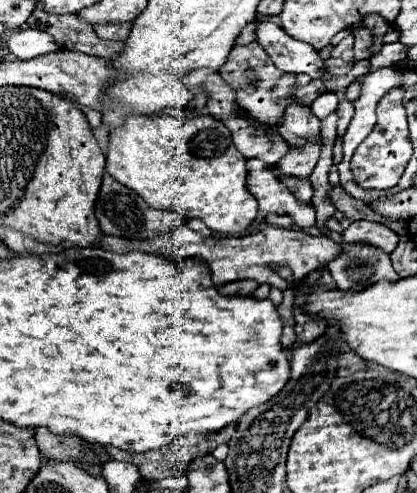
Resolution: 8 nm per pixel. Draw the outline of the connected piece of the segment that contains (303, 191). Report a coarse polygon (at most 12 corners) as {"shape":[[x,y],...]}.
{"shape":[[277,164],[271,172],[295,194],[299,202],[311,202],[313,186],[305,178],[285,176]]}

